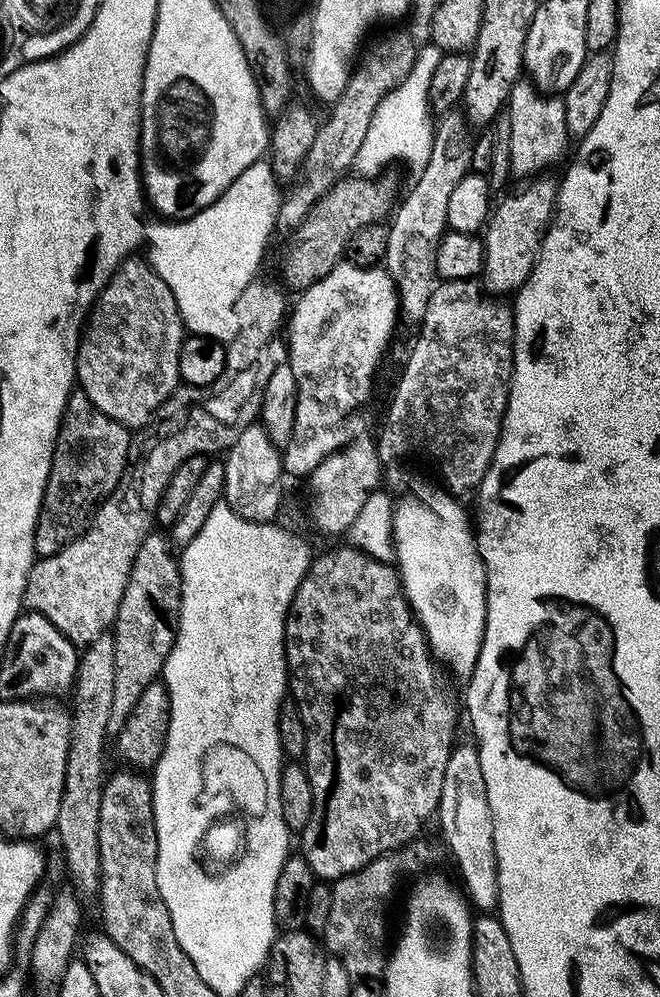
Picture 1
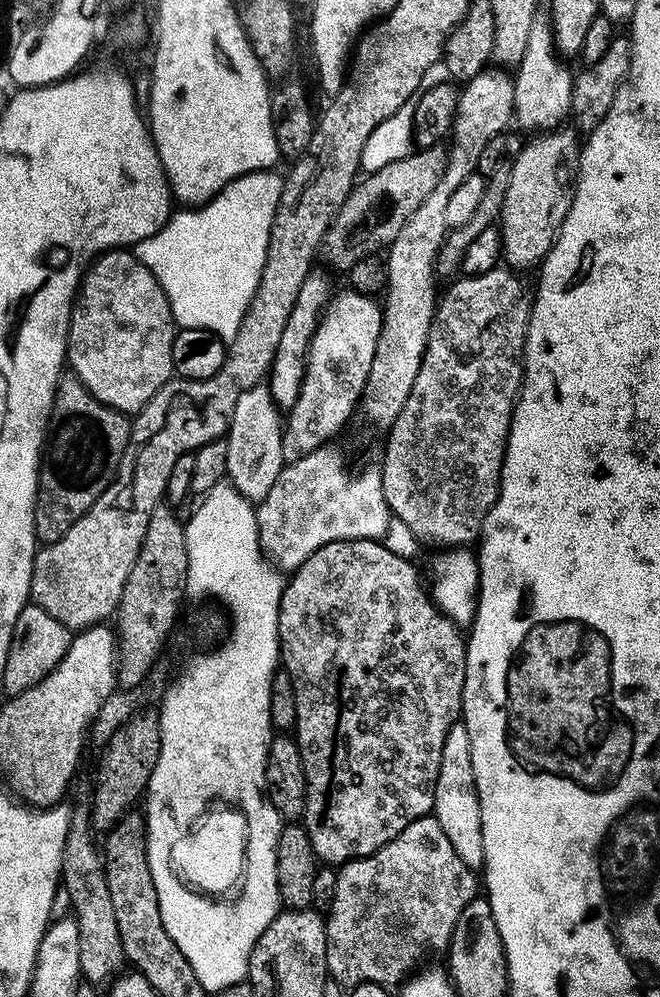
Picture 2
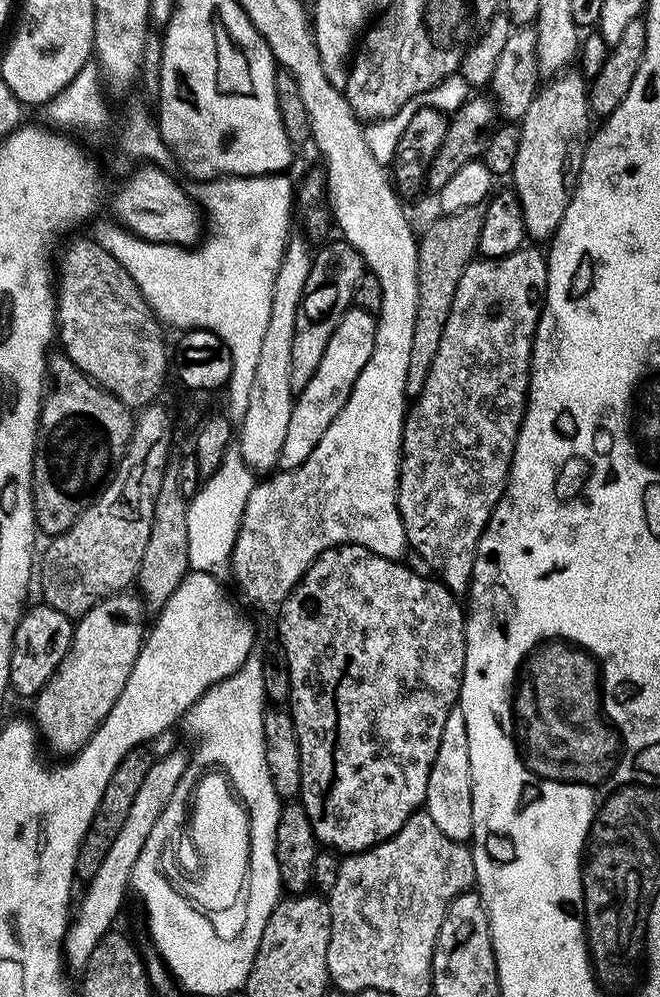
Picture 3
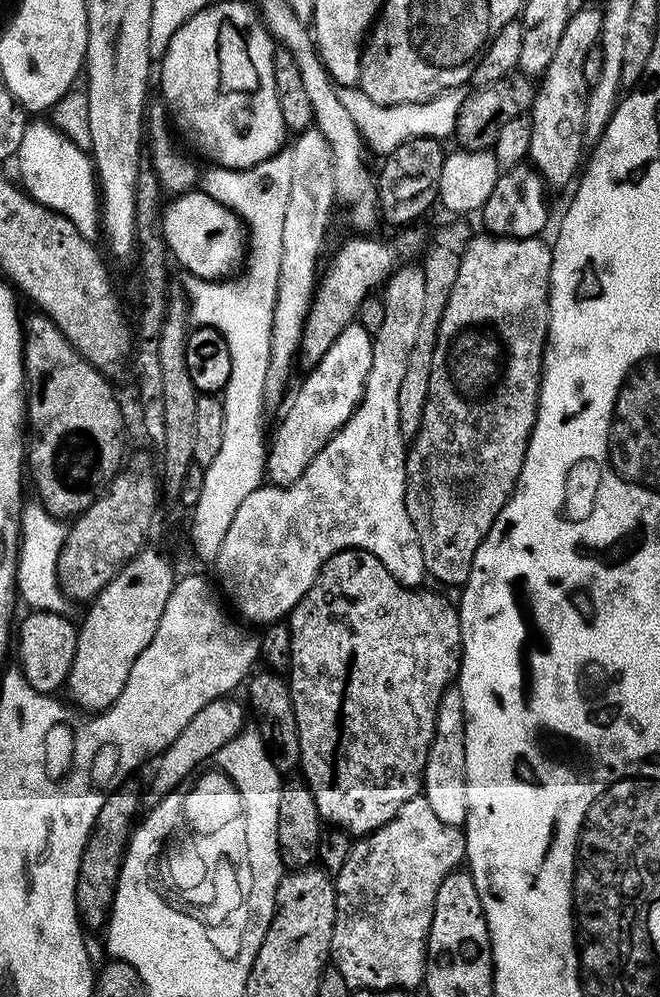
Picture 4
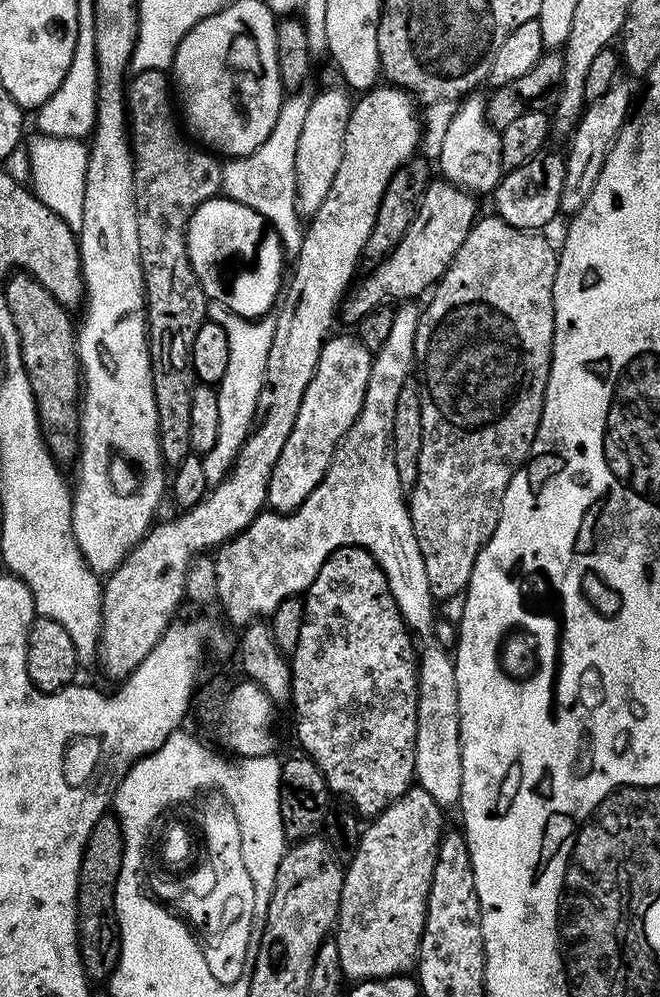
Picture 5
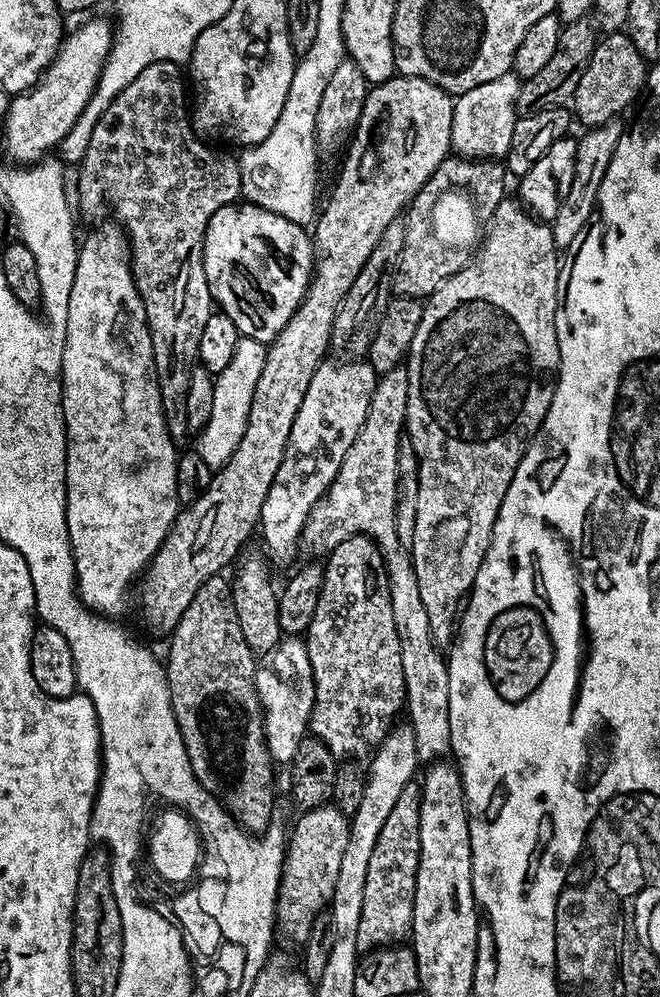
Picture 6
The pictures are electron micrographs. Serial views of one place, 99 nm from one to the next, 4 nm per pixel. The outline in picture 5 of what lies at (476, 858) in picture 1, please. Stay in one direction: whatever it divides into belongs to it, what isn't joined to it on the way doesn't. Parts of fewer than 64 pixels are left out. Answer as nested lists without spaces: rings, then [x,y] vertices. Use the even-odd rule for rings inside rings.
[[[428,644],[418,652],[416,670],[416,774],[415,783],[434,802],[442,806],[459,805],[462,790],[462,746],[460,745],[460,715],[458,714],[458,682],[456,666],[451,655],[448,656],[436,644]]]

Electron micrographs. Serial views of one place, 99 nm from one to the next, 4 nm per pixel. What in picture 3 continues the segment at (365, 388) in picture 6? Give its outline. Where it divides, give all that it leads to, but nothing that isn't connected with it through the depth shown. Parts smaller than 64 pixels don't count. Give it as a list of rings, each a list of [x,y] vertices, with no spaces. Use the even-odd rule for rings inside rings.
[[[349,308],[348,313],[338,322],[334,334],[330,334],[330,342],[326,342],[326,354],[322,354],[322,362],[318,362],[314,378],[310,378],[310,382],[306,382],[306,390],[295,397],[290,426],[286,426],[286,438],[282,441],[279,463],[281,469],[302,466],[302,462],[310,458],[314,446],[318,446],[318,438],[322,438],[322,434],[326,434],[330,427],[330,422],[338,418],[338,410],[346,406],[346,398],[350,398],[350,390],[354,382],[358,382],[362,366],[370,362],[375,333],[376,316],[362,308]]]

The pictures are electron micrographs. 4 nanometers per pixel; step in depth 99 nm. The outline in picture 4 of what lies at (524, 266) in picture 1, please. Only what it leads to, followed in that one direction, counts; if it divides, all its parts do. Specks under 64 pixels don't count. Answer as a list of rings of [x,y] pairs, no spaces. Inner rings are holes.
[[[577,7],[573,11],[566,22],[566,30],[562,30],[558,50],[554,53],[550,66],[546,66],[536,90],[536,97],[530,109],[532,129],[528,160],[531,167],[540,173],[549,189],[564,188],[568,183],[571,185],[577,179],[586,156],[584,127],[586,98],[590,87],[586,82],[586,54],[590,54],[590,50],[599,45],[603,18],[604,13],[599,7]]]

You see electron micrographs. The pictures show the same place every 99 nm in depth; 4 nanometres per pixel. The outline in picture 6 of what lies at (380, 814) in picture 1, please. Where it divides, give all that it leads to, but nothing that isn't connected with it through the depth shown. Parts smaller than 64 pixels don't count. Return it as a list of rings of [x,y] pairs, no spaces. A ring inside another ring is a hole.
[[[361,534],[346,538],[337,548],[333,548],[331,552],[327,553],[326,563],[324,564],[324,589],[318,598],[318,610],[314,610],[314,622],[310,622],[310,626],[308,627],[306,643],[316,682],[316,701],[312,707],[310,725],[311,735],[316,736],[322,742],[326,742],[326,746],[330,746],[330,750],[337,758],[360,758],[356,756],[362,755],[368,748],[367,742],[360,737],[360,732],[387,733],[397,723],[398,717],[396,715],[399,712],[401,715],[402,709],[406,704],[400,635],[395,624],[392,622],[392,599],[390,598],[390,590],[388,589],[388,572],[384,568],[384,559],[380,553],[380,548],[376,544],[376,541],[367,535]]]

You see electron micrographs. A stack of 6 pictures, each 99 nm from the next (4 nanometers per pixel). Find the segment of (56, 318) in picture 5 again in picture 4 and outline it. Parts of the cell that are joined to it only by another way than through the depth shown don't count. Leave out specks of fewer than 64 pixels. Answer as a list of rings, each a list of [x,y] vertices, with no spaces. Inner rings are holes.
[[[33,311],[33,316],[25,315],[22,320],[24,329],[24,383],[26,385],[26,428],[30,433],[30,439],[26,444],[26,468],[30,473],[30,484],[36,487],[39,503],[43,504],[48,513],[57,518],[75,518],[81,512],[85,512],[96,497],[101,495],[112,483],[113,476],[121,471],[124,458],[124,412],[120,409],[120,402],[116,398],[116,392],[112,389],[112,384],[105,373],[100,372],[86,358],[82,358],[82,354],[78,354],[78,350],[74,350],[74,346],[66,338],[66,334],[62,334],[62,330],[58,330],[58,326],[54,326],[54,322],[45,316],[43,312]]]

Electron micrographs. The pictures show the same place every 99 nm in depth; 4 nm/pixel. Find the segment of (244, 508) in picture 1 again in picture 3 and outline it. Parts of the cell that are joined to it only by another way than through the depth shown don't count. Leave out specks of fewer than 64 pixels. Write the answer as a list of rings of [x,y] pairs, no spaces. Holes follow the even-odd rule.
[[[289,239],[288,245],[284,247],[284,257],[272,287],[270,322],[262,337],[262,350],[258,354],[258,366],[254,369],[254,382],[250,382],[250,400],[246,402],[246,414],[238,420],[238,451],[246,466],[256,474],[271,473],[279,465],[286,426],[290,426],[294,403],[294,394],[290,390],[290,349],[294,346],[294,318],[298,314],[298,302],[302,298],[306,274],[310,274],[314,255],[313,249],[308,249],[309,241],[304,240]]]

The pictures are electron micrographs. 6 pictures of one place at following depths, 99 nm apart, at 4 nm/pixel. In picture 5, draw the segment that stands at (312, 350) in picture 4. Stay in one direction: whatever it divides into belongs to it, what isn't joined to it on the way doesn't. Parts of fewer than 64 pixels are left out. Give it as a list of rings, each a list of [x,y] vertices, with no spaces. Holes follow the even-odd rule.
[[[443,178],[433,179],[424,191],[424,199],[416,210],[416,217],[396,249],[383,257],[377,263],[380,265],[345,295],[338,309],[339,319],[356,326],[364,316],[388,302],[384,300],[408,302],[416,298],[423,288],[431,289],[444,275],[458,246],[462,246],[466,234],[478,219],[476,204],[471,199],[475,200],[465,189],[457,188]]]

